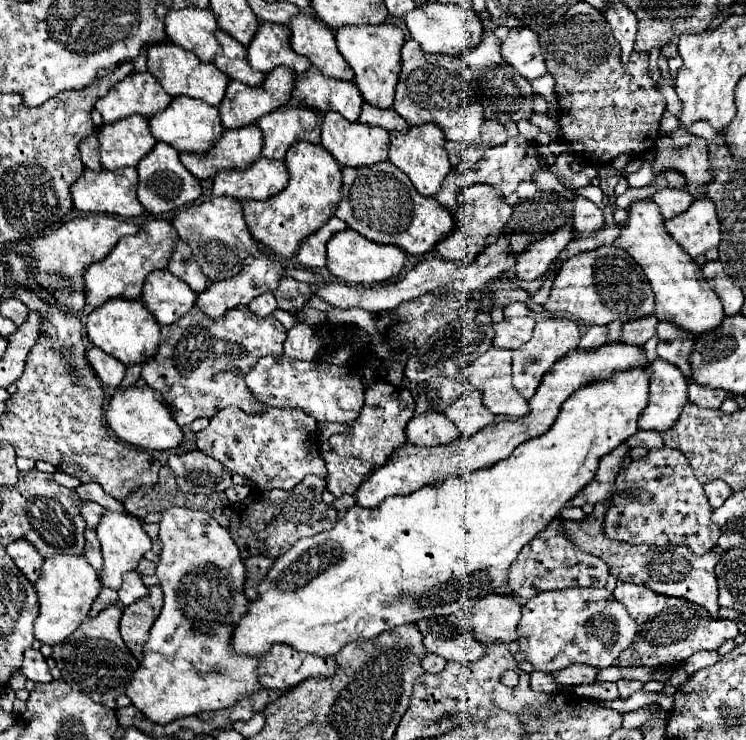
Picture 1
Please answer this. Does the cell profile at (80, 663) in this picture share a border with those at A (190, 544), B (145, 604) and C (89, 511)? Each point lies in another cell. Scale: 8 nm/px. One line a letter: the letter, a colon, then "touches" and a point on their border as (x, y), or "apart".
A: touches (130, 681)
B: touches (123, 638)
C: apart

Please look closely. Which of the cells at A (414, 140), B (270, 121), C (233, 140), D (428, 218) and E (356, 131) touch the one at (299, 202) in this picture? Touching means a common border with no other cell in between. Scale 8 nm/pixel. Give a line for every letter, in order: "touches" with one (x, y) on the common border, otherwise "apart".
A: apart
B: touches (298, 141)
C: apart
D: touches (340, 190)
E: touches (330, 153)

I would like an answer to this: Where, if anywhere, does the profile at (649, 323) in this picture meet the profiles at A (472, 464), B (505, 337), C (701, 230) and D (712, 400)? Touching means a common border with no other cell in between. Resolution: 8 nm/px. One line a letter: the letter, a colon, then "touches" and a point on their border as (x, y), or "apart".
A: touches (630, 343)
B: apart
C: apart
D: apart

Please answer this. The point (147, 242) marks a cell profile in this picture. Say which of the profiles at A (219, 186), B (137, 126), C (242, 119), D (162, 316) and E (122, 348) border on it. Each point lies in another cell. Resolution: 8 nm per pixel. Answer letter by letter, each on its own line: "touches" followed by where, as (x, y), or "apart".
A: apart
B: apart
C: apart
D: touches (146, 279)
E: touches (113, 298)

